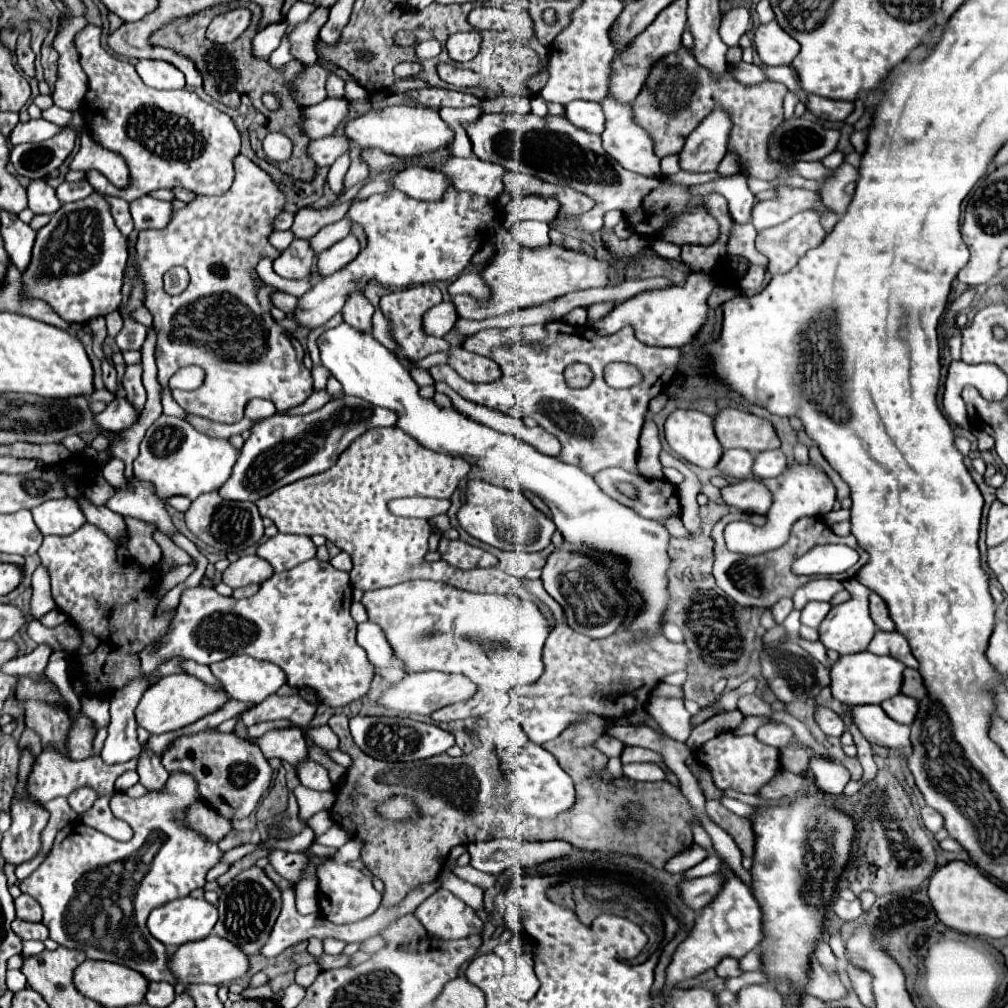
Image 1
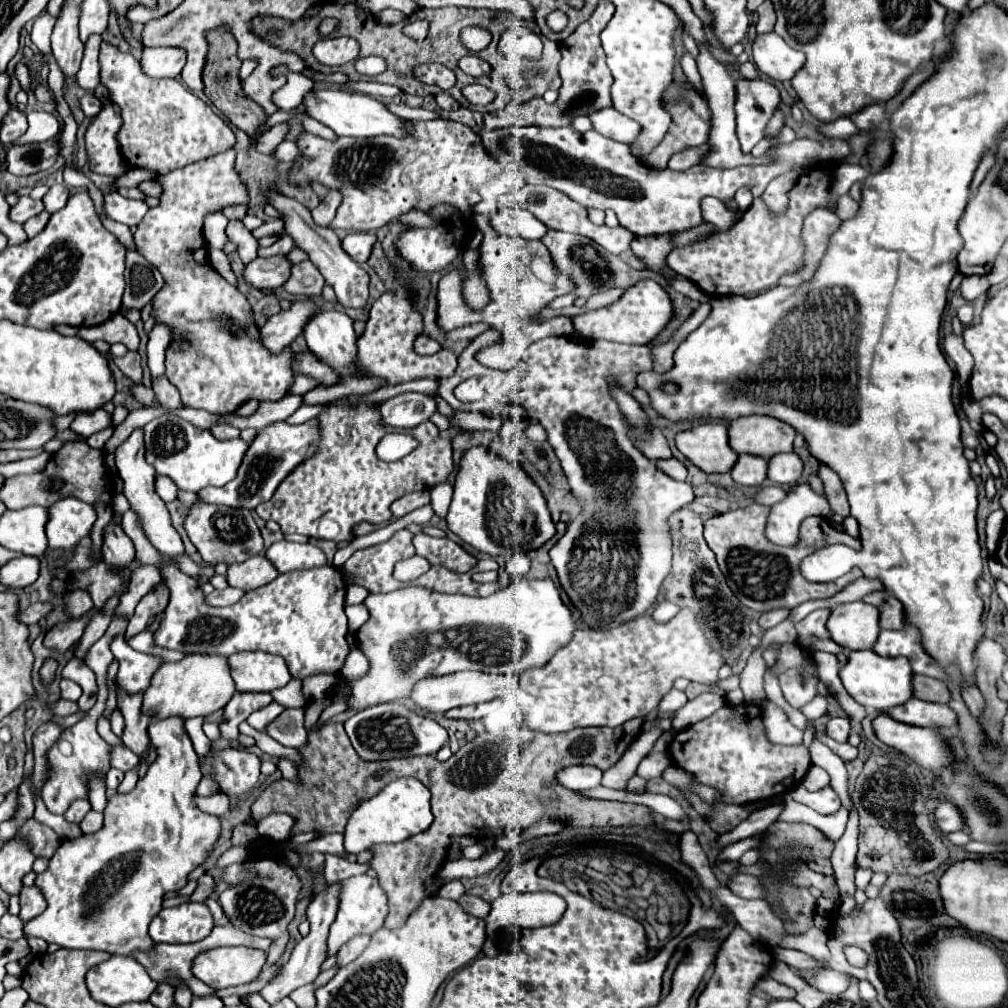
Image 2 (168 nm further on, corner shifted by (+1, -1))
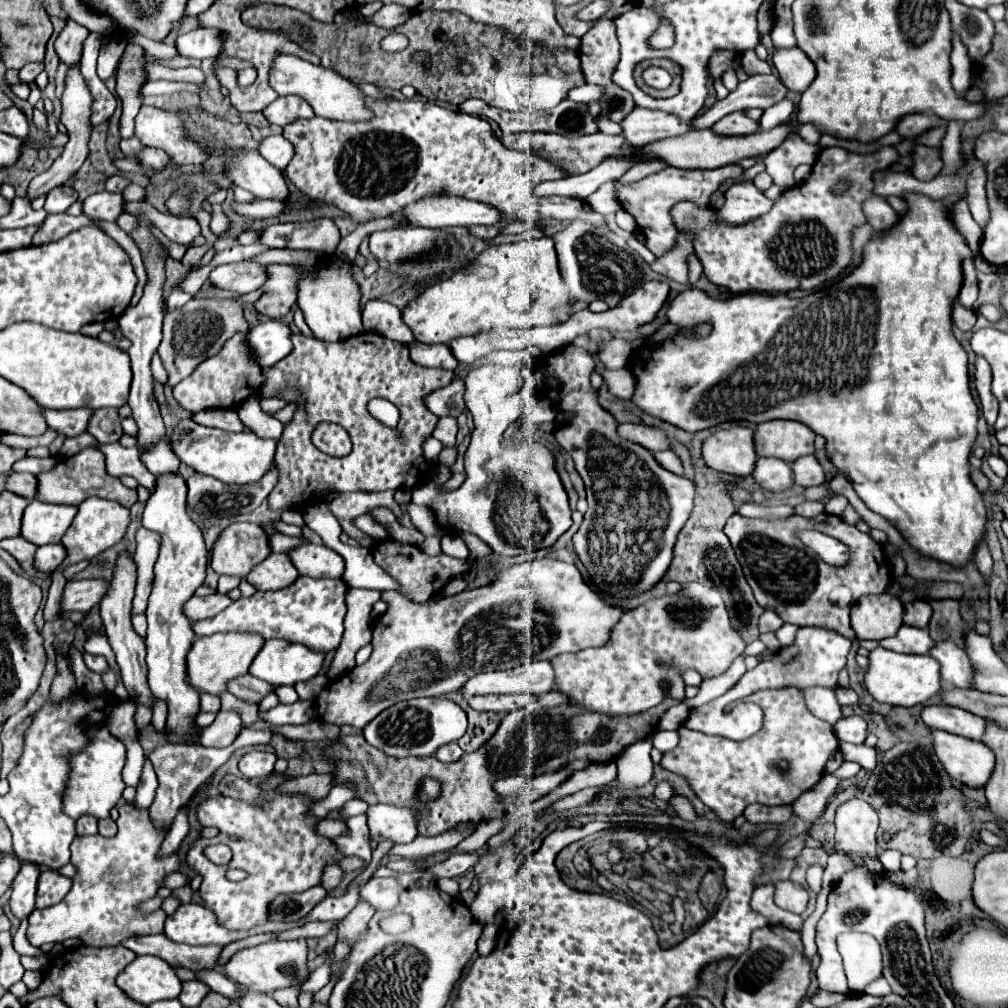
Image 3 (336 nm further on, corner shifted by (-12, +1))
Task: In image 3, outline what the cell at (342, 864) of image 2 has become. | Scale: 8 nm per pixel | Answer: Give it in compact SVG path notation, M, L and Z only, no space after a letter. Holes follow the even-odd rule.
M298 938L298 940L290 940L290 942L266 942L266 944L258 944L252 948L244 948L238 950L224 966L224 974L226 978L230 978L232 982L254 990L254 992L264 992L264 994L272 994L276 988L286 988L286 986L294 986L294 984L302 984L308 980L308 968L306 968L306 956L308 956L308 948L306 948L306 940Z

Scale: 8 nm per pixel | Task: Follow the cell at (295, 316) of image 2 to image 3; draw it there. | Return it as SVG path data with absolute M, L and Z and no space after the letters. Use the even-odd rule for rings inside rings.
M264 320L248 332L248 346L254 350L254 356L262 368L270 368L292 352L292 330L282 320Z

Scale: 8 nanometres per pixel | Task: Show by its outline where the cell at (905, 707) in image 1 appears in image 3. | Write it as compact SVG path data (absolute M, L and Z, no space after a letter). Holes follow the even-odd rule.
M946 704L924 706L920 718L928 728L946 730L950 734L958 734L974 740L980 740L984 734L984 718L954 706L946 706Z

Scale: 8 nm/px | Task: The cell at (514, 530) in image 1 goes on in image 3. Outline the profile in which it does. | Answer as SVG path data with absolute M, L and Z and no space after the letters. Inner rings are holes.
M486 364L466 376L464 402L476 424L466 452L466 480L458 490L448 494L434 494L430 482L412 494L414 504L436 510L440 526L452 532L472 532L500 556L548 548L572 526L568 496L554 468L552 452L540 442L524 440L514 442L510 448L502 446L504 430L520 416L516 374L518 370L512 366Z

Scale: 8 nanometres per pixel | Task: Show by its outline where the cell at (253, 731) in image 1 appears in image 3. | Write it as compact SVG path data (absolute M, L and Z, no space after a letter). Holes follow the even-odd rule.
M242 729L230 745L230 748L204 748L202 744L194 744L194 746L172 746L172 744L164 744L164 746L156 746L154 750L150 750L148 758L154 766L154 772L158 776L158 790L156 790L156 798L150 806L150 816L154 820L154 824L158 826L170 826L178 808L184 806L194 790L212 774L216 772L226 760L232 756L232 752L248 745L269 744L272 733L268 730Z

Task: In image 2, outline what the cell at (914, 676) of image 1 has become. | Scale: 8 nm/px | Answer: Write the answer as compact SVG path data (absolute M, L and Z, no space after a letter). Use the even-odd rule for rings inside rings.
M915 674L913 678L913 696L919 700L937 702L937 704L947 704L951 700L951 692L941 680L921 676L921 674Z

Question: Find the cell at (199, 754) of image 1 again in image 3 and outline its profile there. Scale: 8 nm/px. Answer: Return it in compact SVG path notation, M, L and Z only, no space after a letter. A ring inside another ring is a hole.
M252 750L252 752L248 752L248 754L242 756L238 768L240 768L240 772L242 772L248 780L252 780L252 778L270 776L270 772L272 772L272 768L274 768L274 762L276 762L276 754Z

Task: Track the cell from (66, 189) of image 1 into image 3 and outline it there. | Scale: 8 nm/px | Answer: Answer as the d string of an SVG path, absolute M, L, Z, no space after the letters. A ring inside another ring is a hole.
M62 184L52 192L48 192L44 208L48 214L58 214L58 212L66 212L76 200L78 200L78 192L72 186Z

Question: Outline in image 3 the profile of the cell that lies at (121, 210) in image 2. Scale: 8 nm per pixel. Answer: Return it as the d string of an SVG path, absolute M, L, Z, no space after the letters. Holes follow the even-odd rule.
M96 192L84 200L84 214L88 218L100 218L100 220L110 220L116 222L120 214L124 214L124 196L114 194L114 192Z

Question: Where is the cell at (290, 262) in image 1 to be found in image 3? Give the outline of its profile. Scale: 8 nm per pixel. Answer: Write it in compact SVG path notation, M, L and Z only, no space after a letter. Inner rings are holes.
M232 262L220 264L210 272L210 284L222 290L248 294L258 290L268 280L264 264L258 262Z

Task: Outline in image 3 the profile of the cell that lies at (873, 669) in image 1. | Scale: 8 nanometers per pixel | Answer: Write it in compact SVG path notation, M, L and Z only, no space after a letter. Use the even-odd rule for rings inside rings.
M874 648L868 656L870 664L864 674L866 690L870 696L878 702L886 702L892 706L916 706L924 704L928 698L932 698L940 688L940 664L932 656L916 656L916 654L896 654L886 648Z

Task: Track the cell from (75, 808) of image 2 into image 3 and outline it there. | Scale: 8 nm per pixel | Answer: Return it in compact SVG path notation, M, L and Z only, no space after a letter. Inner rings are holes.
M84 814L82 818L76 820L76 832L78 834L96 834L98 826L96 826L96 818L90 814Z

